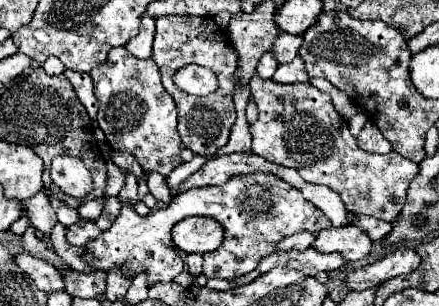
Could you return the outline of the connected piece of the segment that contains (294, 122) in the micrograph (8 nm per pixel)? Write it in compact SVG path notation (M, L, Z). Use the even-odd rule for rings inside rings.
M255 74L249 86L259 108L259 118L251 124L255 154L269 162L295 168L307 182L325 184L339 192L347 210L353 214L369 214L387 222L395 220L395 214L403 208L405 192L419 172L415 162L395 152L385 156L363 152L349 134L347 120L333 108L331 96L309 82L279 84Z

